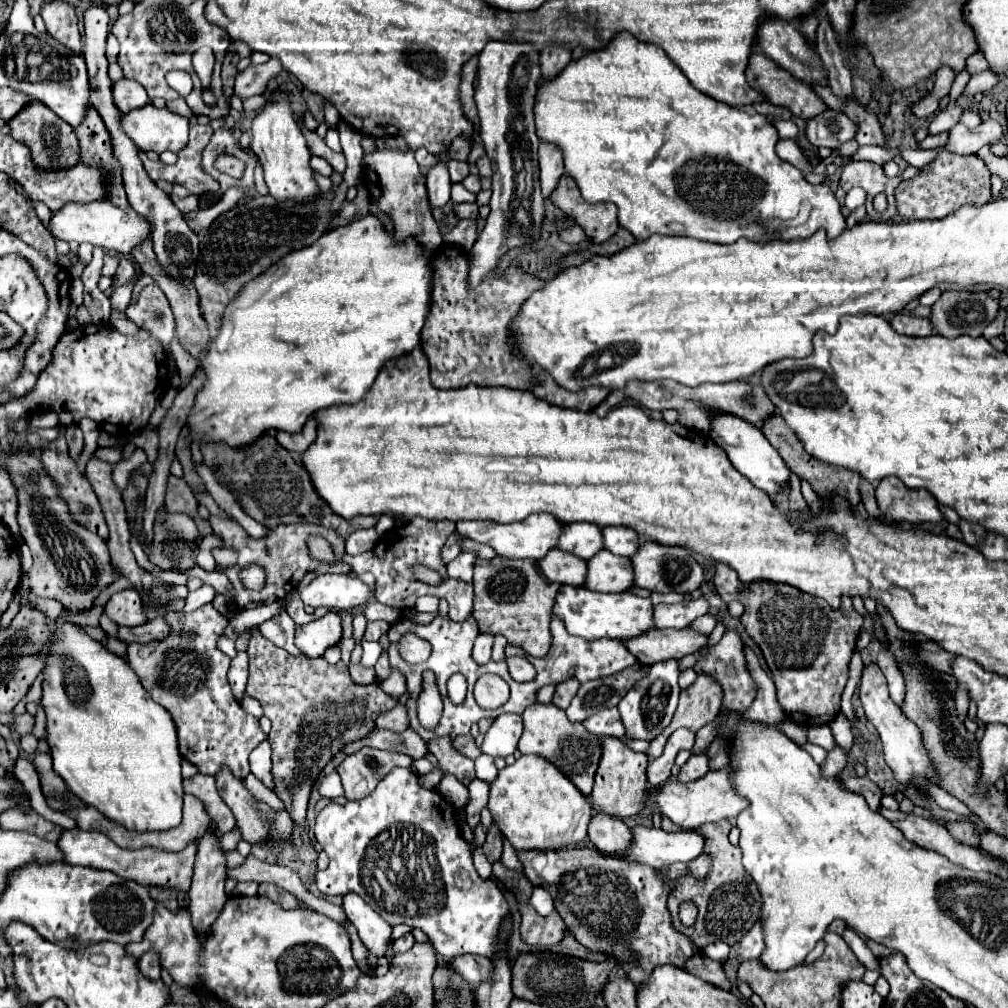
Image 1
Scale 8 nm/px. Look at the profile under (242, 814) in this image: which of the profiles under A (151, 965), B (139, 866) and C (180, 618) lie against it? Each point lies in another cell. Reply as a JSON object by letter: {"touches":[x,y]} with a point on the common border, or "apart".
{"A":"apart","B":"apart","C":{"touches":[230,771]}}

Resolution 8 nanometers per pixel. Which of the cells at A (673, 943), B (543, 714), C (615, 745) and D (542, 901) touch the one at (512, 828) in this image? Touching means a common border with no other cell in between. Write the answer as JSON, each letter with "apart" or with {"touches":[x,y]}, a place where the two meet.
{"A":{"touches":[549,849]},"B":{"touches":[559,770]},"C":{"touches":[590,802]},"D":"apart"}

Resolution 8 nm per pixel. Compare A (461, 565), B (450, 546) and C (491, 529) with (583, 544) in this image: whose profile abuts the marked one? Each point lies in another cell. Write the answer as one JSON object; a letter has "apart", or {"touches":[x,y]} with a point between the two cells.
{"A":"apart","B":"apart","C":{"touches":[559,535]}}

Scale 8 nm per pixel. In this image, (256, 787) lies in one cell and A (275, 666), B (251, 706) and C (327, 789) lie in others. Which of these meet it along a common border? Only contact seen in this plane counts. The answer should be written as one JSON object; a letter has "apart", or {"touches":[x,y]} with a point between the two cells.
{"A":{"touches":[279,798]},"B":"apart","C":"apart"}

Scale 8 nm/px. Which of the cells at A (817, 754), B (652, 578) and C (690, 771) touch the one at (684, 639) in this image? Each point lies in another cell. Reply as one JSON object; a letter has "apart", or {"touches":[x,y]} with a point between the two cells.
{"A":"apart","B":"apart","C":"apart"}

